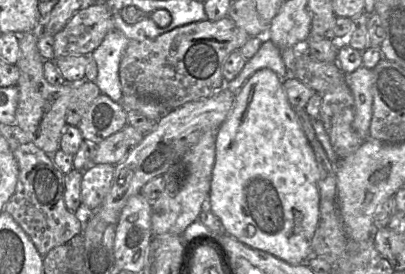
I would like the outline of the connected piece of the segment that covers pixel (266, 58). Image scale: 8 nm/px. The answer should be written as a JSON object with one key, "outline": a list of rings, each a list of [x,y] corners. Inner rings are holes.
{"outline":[[[265,40],[256,54],[246,61],[244,68],[232,81],[225,82],[225,86],[237,94],[247,80],[258,70],[268,68],[274,71],[281,79],[288,77],[288,71],[282,58],[281,50],[271,41]]]}

